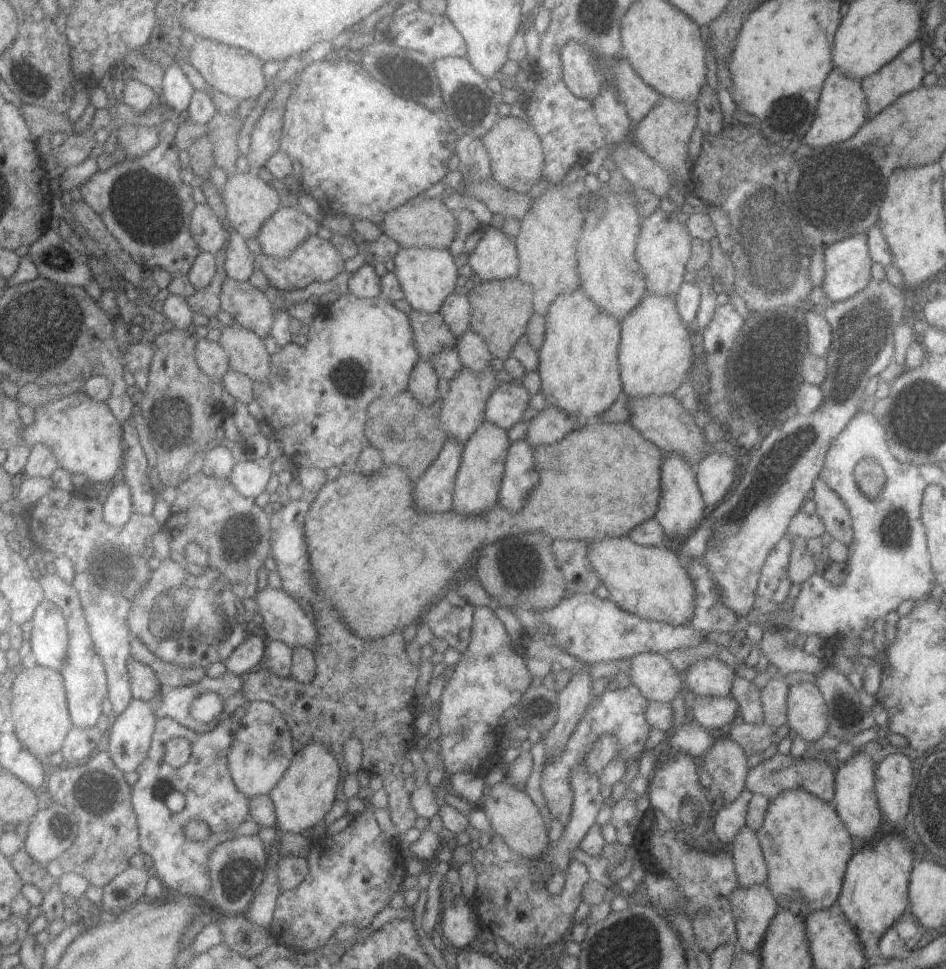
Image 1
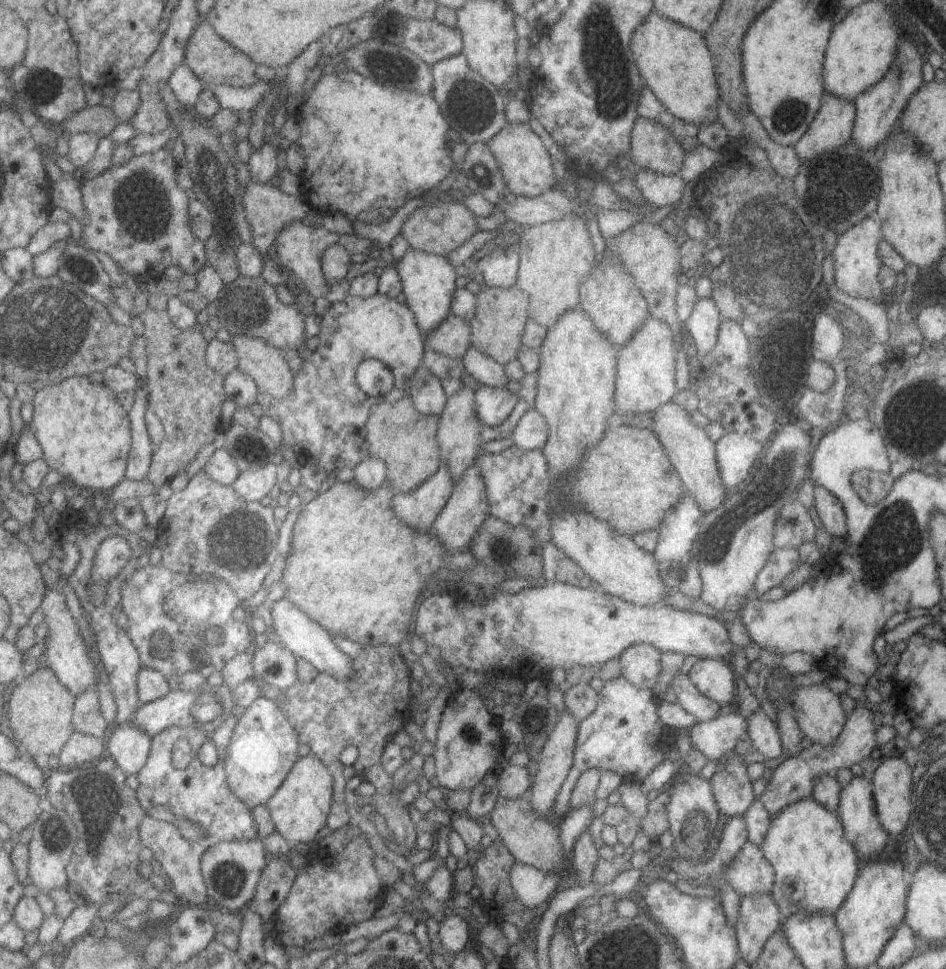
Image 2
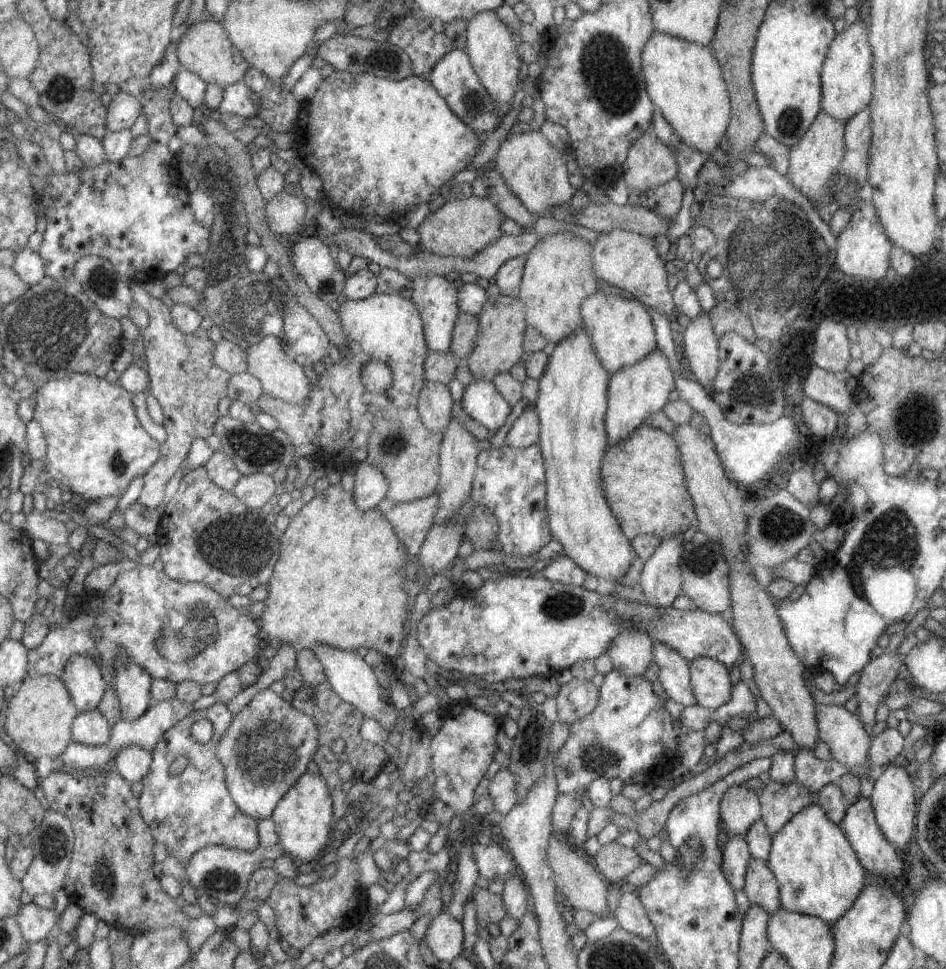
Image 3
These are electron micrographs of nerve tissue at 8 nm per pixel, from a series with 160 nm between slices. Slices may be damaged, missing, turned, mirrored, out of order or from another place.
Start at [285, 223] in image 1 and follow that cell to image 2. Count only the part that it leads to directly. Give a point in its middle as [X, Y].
[298, 246]

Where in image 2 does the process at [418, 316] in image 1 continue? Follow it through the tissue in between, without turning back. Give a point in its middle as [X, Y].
[451, 338]

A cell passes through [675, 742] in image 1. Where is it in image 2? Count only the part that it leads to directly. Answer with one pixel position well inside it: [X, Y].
[715, 738]

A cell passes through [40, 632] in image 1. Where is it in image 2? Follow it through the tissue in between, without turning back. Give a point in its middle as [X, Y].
[66, 652]

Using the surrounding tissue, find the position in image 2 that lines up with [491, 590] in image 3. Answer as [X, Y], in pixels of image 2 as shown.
[491, 590]

